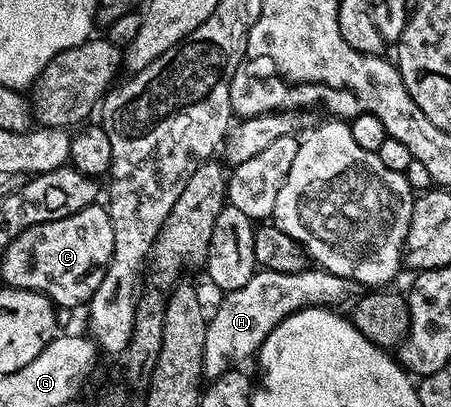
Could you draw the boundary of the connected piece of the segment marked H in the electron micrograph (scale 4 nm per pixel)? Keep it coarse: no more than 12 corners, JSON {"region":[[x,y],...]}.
{"region":[[319,267],[257,268],[211,314],[204,376],[255,358],[296,309],[349,296]]}

